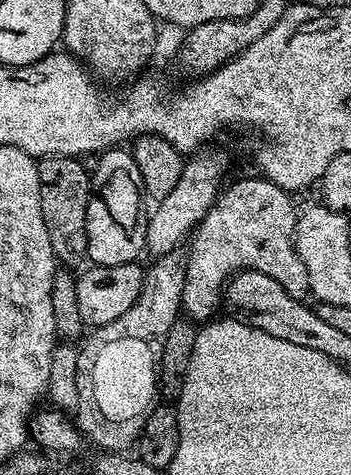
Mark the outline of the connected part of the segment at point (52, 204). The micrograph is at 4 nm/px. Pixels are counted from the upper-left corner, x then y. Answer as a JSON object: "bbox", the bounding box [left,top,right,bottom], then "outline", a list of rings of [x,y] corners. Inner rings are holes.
{"bbox":[37,155,88,267],"outline":[[[47,155],[37,162],[38,203],[44,227],[48,229],[48,243],[54,252],[55,262],[73,267],[86,257],[86,198],[88,173],[82,170],[81,160],[73,157]]]}

